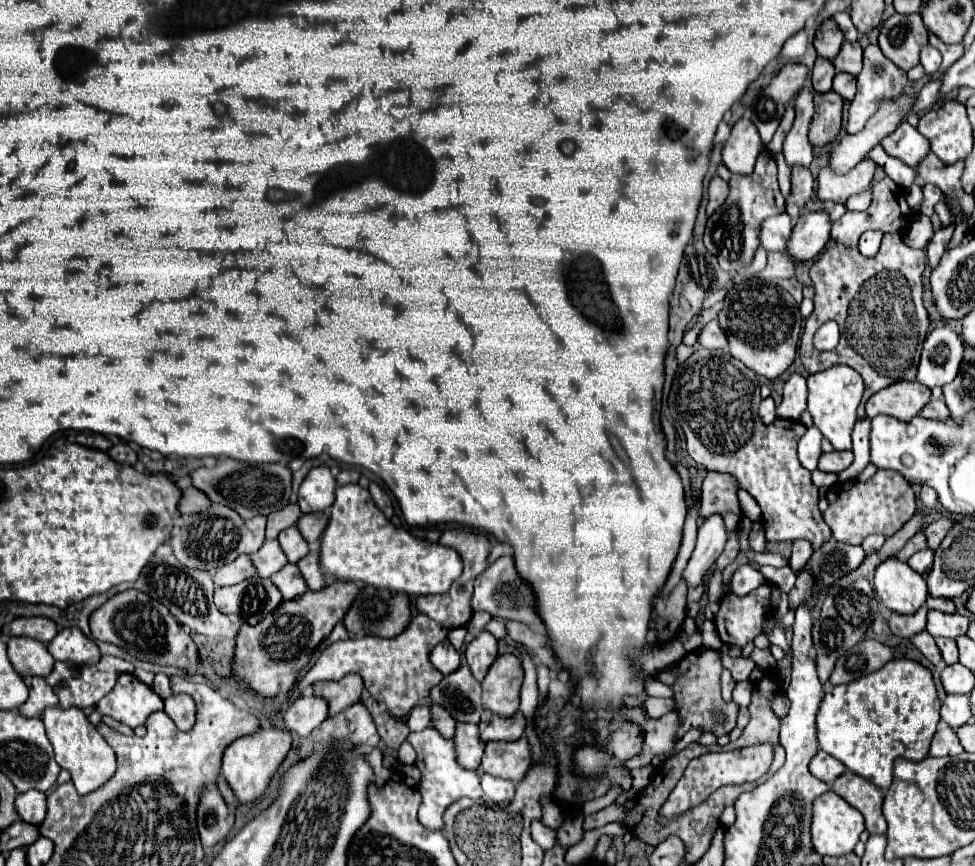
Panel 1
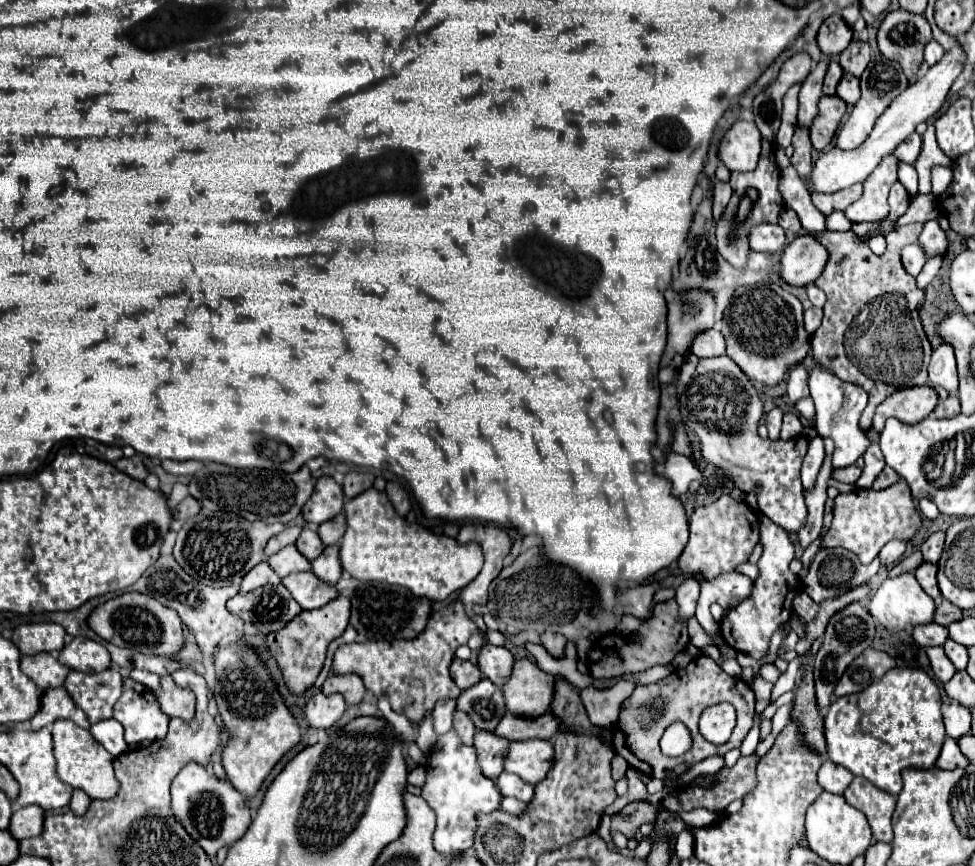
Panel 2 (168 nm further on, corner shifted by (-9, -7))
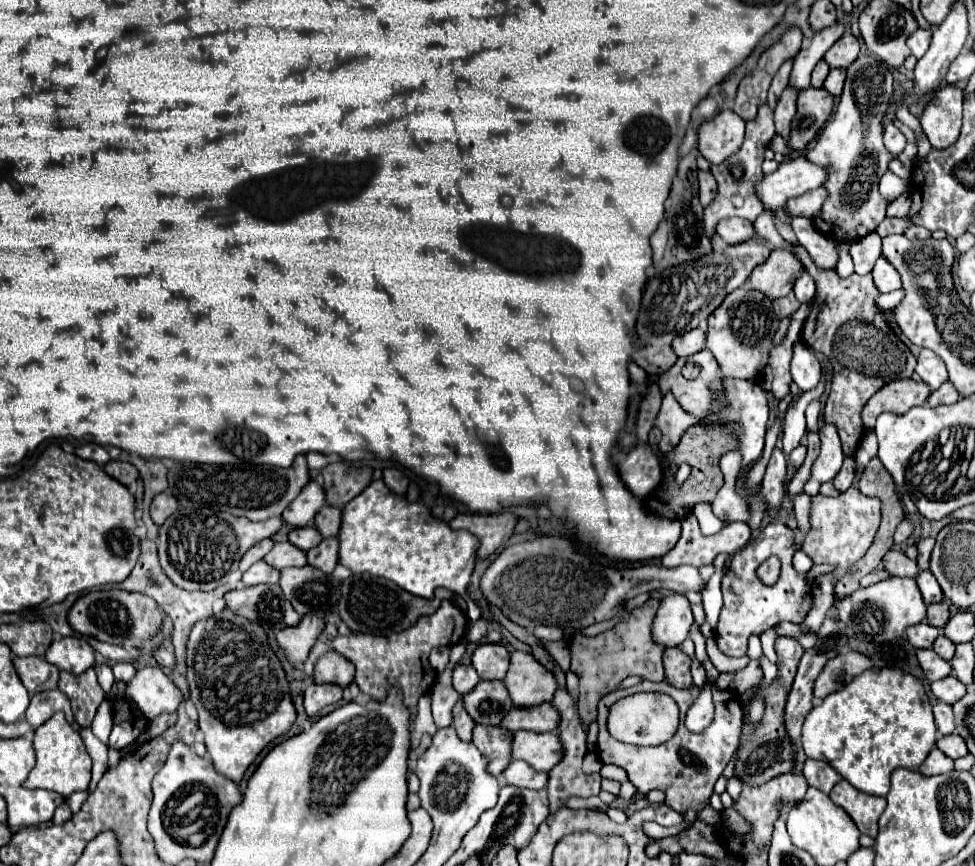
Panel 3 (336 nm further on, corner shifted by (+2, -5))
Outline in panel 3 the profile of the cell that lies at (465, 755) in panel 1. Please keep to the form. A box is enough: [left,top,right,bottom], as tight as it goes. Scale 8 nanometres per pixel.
[474,726,512,776]

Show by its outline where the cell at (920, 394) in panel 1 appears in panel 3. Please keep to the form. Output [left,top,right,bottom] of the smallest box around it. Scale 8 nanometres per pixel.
[862,378,930,430]

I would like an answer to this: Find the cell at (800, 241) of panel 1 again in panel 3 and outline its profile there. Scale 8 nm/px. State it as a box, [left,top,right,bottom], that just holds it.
[750,250,802,300]

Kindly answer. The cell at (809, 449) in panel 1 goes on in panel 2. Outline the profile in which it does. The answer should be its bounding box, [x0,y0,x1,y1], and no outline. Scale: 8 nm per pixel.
[801,436,825,490]

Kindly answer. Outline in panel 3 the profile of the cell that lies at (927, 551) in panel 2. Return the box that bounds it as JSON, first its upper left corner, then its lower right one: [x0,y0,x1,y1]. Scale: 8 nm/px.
[918,538,934,570]

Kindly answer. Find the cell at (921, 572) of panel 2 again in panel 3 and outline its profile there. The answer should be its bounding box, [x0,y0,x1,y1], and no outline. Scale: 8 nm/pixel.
[916,570,944,604]

